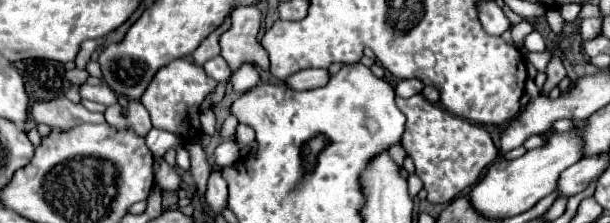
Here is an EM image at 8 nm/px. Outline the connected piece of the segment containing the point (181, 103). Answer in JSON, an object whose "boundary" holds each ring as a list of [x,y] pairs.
{"boundary":[[[179,58],[179,60],[173,60],[171,64],[167,64],[165,68],[161,68],[155,74],[155,78],[151,80],[151,84],[147,86],[145,94],[141,96],[141,104],[151,114],[153,126],[161,128],[161,130],[167,130],[167,132],[171,132],[179,138],[179,144],[175,146],[175,152],[177,152],[177,166],[183,168],[183,170],[189,170],[187,142],[195,140],[203,134],[201,122],[199,122],[199,116],[201,116],[199,106],[205,100],[205,96],[209,92],[213,92],[215,86],[217,86],[217,82],[205,74],[203,66],[197,66],[189,58]]]}

